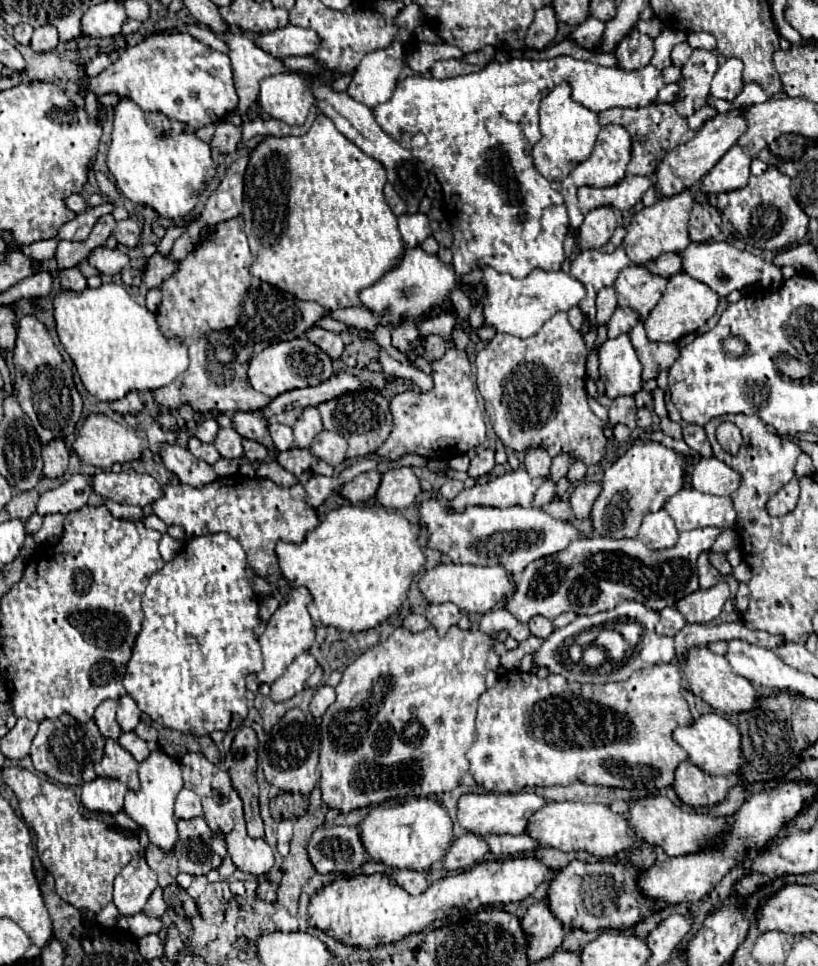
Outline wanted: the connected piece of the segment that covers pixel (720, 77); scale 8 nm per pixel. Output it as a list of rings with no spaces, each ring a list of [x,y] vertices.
[[[726,59],[724,65],[718,67],[714,79],[712,79],[712,87],[710,87],[710,95],[716,97],[716,99],[724,99],[724,101],[734,101],[742,87],[744,87],[744,81],[742,81],[742,71],[744,71],[744,65],[740,59]]]

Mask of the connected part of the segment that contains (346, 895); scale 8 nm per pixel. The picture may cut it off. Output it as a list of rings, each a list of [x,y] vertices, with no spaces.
[[[514,857],[480,863],[458,875],[434,881],[424,893],[412,897],[392,877],[384,873],[338,877],[318,889],[308,903],[308,925],[324,931],[336,941],[352,947],[372,949],[418,933],[436,919],[444,919],[452,909],[478,909],[482,905],[506,905],[526,899],[544,881],[548,869],[536,857]]]

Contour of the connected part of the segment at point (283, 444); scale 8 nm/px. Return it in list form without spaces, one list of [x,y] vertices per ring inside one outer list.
[[[274,423],[274,425],[268,425],[268,429],[270,429],[270,437],[274,441],[276,451],[286,451],[286,449],[296,447],[294,445],[294,433],[292,433],[292,429],[288,425]]]

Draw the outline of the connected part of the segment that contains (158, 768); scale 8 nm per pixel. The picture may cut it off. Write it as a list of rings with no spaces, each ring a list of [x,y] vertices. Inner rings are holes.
[[[152,751],[150,757],[140,763],[138,767],[138,777],[140,777],[140,789],[138,791],[128,791],[124,799],[124,811],[128,817],[132,817],[140,827],[148,831],[148,837],[152,843],[162,847],[164,851],[170,851],[178,839],[176,833],[176,821],[174,821],[174,799],[182,789],[182,771],[176,759],[168,757],[162,751]]]

